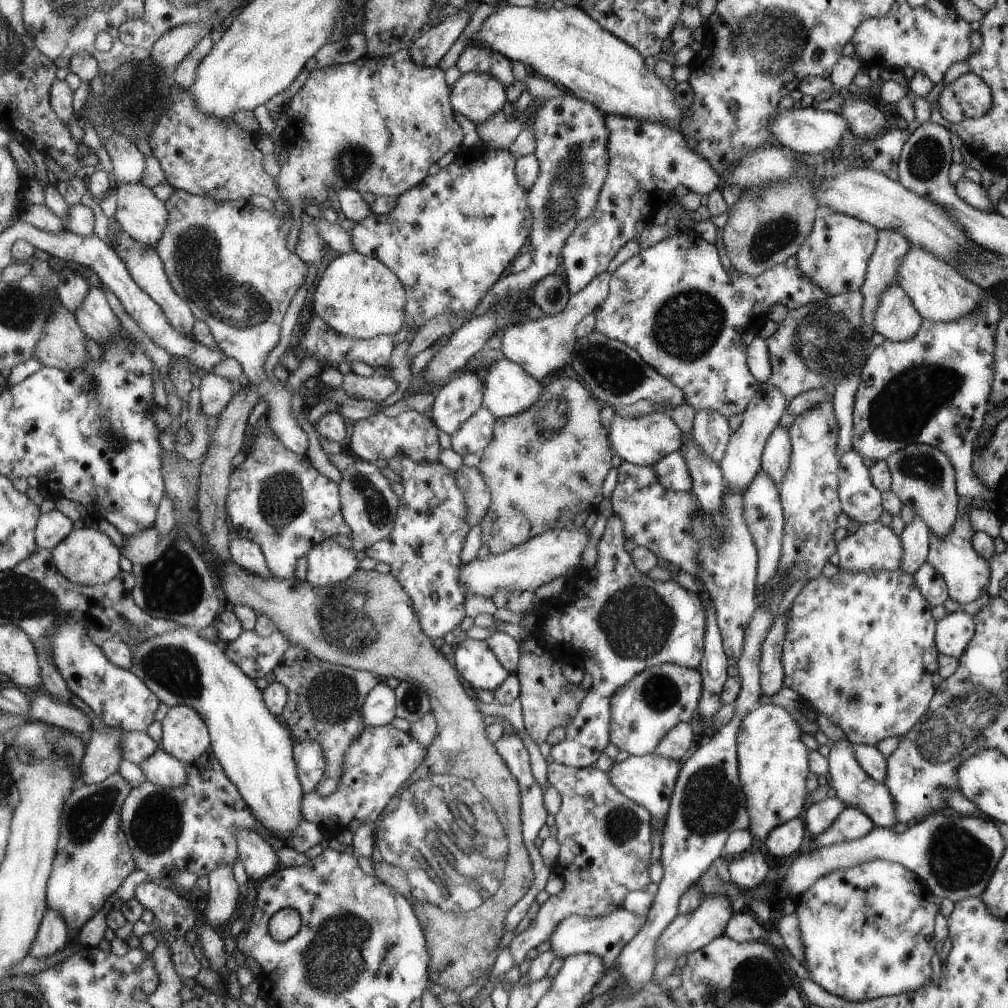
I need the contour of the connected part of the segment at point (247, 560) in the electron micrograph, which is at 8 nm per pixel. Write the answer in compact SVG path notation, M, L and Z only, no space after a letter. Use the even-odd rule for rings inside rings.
M235 535L233 537L237 538L227 542L230 560L233 560L233 563L237 564L239 568L243 568L251 574L257 574L257 576L263 576L263 578L272 576L271 572L267 570L266 560L263 558L259 546L251 540L241 538L241 536Z

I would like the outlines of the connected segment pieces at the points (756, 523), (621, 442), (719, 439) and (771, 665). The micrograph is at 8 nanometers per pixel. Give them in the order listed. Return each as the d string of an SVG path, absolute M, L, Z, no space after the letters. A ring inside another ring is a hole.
M761 468L755 472L753 478L743 490L741 514L743 515L743 522L746 522L747 530L750 531L751 538L753 538L755 550L758 552L756 586L763 588L778 570L779 558L782 555L782 533L785 519L782 515L778 486Z
M653 412L636 418L612 414L607 428L607 438L611 444L611 452L621 461L638 466L655 465L662 457L674 452L682 446L682 433L673 424L669 413Z
M697 410L693 418L691 438L715 464L719 463L732 431L728 419L715 410Z
M785 613L773 620L759 650L759 690L761 695L770 697L783 687L783 670L781 669L781 642L785 634Z

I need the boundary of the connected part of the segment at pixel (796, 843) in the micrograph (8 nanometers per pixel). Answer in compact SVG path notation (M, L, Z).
M795 816L775 826L767 838L763 842L762 849L770 859L781 858L787 860L787 856L791 856L803 842L803 820L801 816Z

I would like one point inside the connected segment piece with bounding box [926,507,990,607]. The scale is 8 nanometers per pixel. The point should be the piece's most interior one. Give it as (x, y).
(966, 576)

